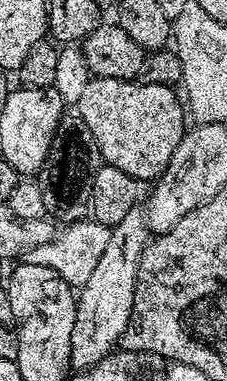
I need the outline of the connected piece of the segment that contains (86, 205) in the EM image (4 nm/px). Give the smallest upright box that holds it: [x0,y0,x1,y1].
[38,113,100,224]

